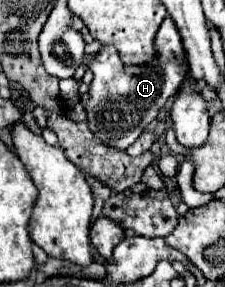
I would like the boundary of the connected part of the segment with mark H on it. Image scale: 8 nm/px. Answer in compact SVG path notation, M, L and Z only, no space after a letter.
M167 16L155 36L157 60L149 66L121 66L119 52L115 46L103 46L89 70L93 72L93 82L89 88L89 104L87 104L87 122L95 132L95 138L113 148L125 150L131 146L143 128L157 118L157 112L165 106L167 98L173 96L183 80L187 78L187 54L183 48L183 40L179 38L179 30L171 16Z

